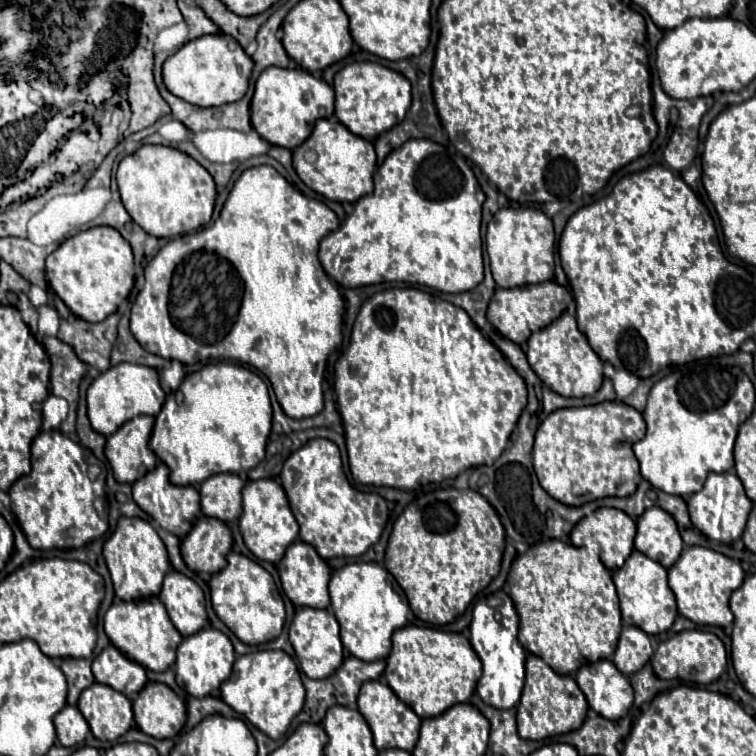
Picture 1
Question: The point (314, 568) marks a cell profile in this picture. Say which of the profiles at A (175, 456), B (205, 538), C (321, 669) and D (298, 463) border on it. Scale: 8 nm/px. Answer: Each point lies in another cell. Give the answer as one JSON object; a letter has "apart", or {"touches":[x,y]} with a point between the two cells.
{"A":"apart","B":"apart","C":{"touches":[313,607]},"D":{"touches":[313,547]}}

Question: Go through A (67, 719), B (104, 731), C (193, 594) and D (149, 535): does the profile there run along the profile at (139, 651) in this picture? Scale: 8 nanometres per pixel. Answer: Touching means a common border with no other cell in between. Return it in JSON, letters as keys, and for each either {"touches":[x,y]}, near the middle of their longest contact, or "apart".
{"A":"apart","B":"apart","C":{"touches":[169,616]},"D":{"touches":[136,599]}}

